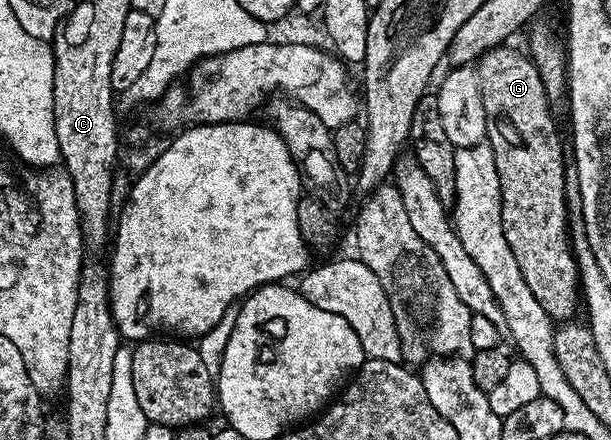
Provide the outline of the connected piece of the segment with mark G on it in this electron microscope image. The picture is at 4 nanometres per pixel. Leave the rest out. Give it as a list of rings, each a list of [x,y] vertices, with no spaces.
[[[504,45],[501,47],[494,47],[492,51],[487,51],[477,60],[477,74],[479,76],[479,88],[483,94],[483,104],[485,105],[485,117],[487,118],[487,138],[486,142],[490,143],[493,149],[493,157],[495,158],[495,164],[497,165],[497,177],[501,181],[501,229],[505,233],[505,241],[509,241],[509,249],[513,249],[513,257],[517,257],[517,269],[521,269],[521,277],[525,277],[525,285],[529,285],[529,293],[533,293],[533,297],[537,297],[537,302],[541,305],[541,309],[545,309],[545,313],[553,321],[571,321],[576,318],[575,310],[580,310],[581,307],[581,286],[579,283],[579,271],[577,264],[575,262],[575,256],[571,250],[571,245],[569,242],[569,228],[567,226],[567,198],[563,190],[565,189],[565,173],[563,168],[565,166],[565,160],[563,160],[563,147],[565,151],[565,143],[559,140],[559,131],[555,128],[555,123],[557,123],[556,116],[551,114],[551,103],[547,100],[547,94],[545,93],[545,85],[541,85],[541,73],[537,73],[535,68],[535,62],[531,60],[530,54],[524,53],[523,55],[519,51],[514,51],[511,45]]]

